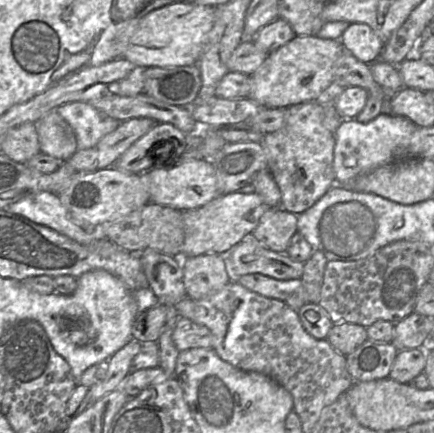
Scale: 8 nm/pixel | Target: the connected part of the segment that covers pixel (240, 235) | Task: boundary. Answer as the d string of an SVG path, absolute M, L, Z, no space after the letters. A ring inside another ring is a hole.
M238 191L220 194L204 206L182 211L185 233L182 255L193 257L206 253L226 254L236 244L250 238L268 208L257 193L245 194Z

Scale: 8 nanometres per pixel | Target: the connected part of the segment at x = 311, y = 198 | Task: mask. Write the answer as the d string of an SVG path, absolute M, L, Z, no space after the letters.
M310 101L285 108L285 125L264 135L261 142L267 158L267 169L281 192L280 206L288 212L301 214L312 207L335 183L333 169L335 133L324 126L324 107L319 101Z

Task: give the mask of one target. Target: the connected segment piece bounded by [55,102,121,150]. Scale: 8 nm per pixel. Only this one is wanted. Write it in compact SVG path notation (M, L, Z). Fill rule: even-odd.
M70 102L58 106L55 110L72 129L77 150L94 147L121 123L86 102Z

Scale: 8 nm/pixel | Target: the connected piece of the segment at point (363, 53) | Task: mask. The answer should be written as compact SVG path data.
M350 23L340 38L344 51L350 52L358 60L370 65L380 58L385 43L380 36L365 23Z

